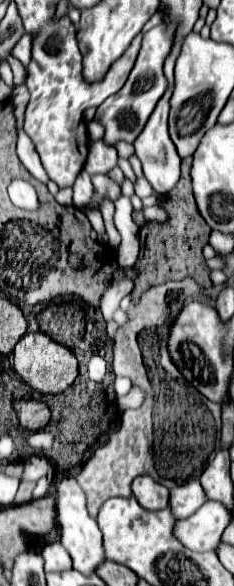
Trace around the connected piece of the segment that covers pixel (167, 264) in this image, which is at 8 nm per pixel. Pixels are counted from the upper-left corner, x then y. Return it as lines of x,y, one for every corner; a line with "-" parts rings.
192,157
184,158
181,165
182,182
168,194
168,200
162,202
162,206
168,212
168,222
146,222
140,229
140,255
135,264
138,271
136,288
132,292
132,298
142,294
146,288
154,284
163,284
168,281
181,281
187,276
192,276
200,285
205,288
212,287
209,278
210,270
206,266
206,260
200,252
200,266
198,266
198,244
200,250
204,244
208,244
210,226
204,222
204,218
198,214
194,196
192,196
192,182
190,177
190,164

